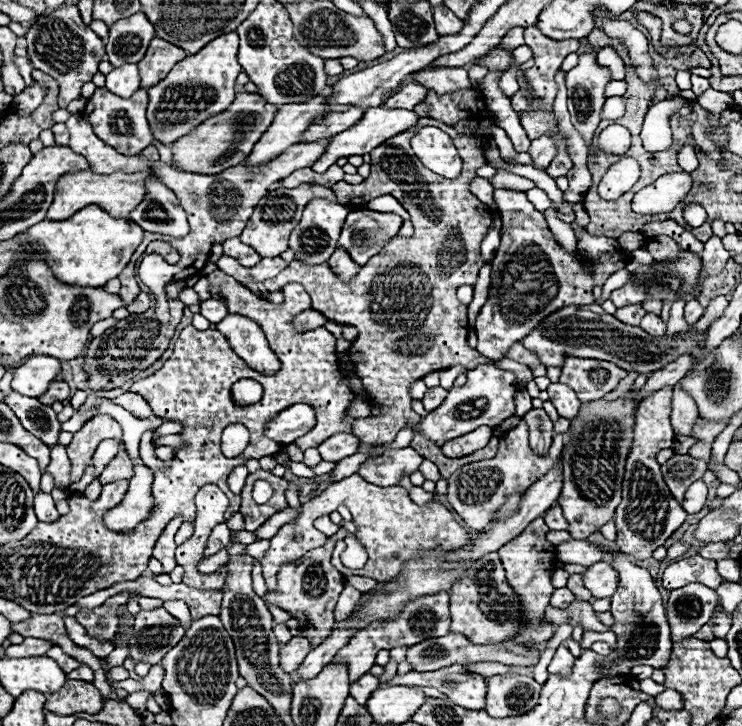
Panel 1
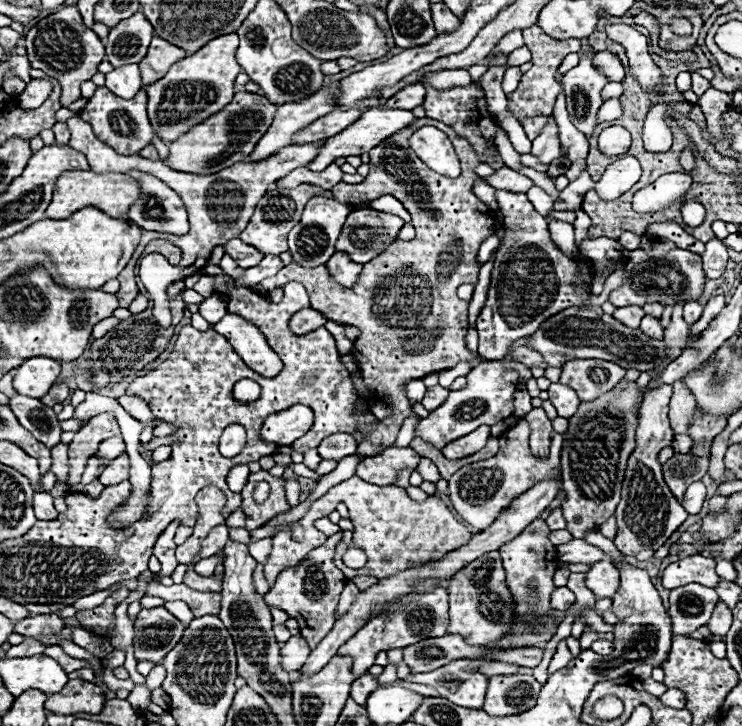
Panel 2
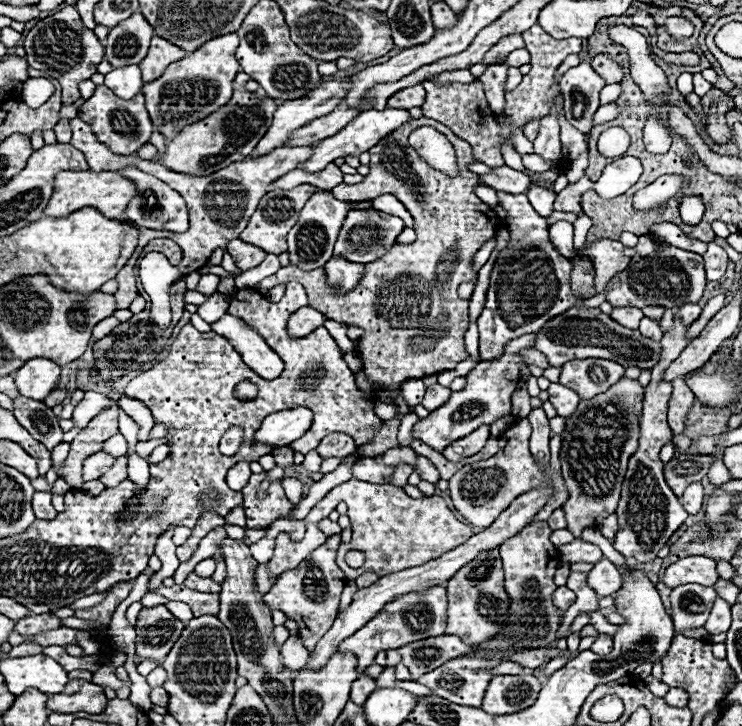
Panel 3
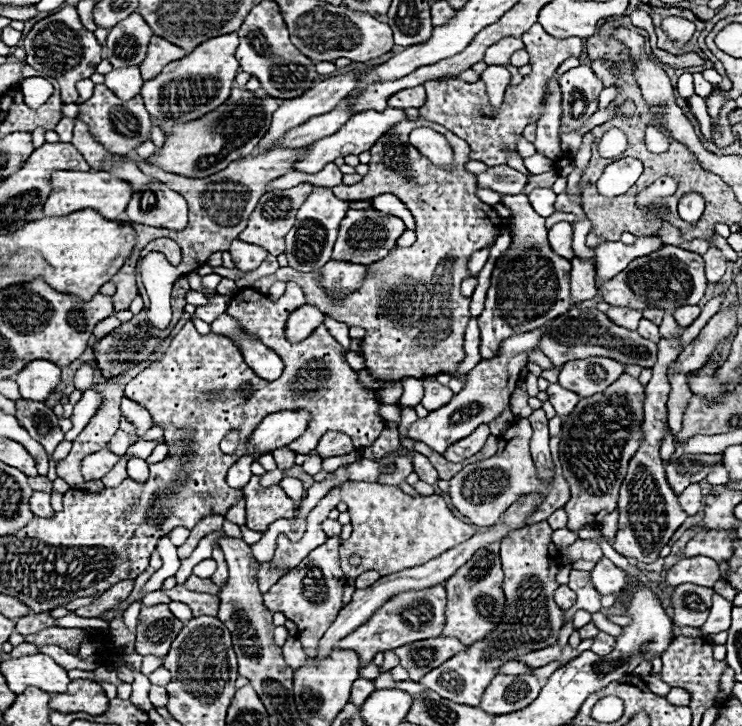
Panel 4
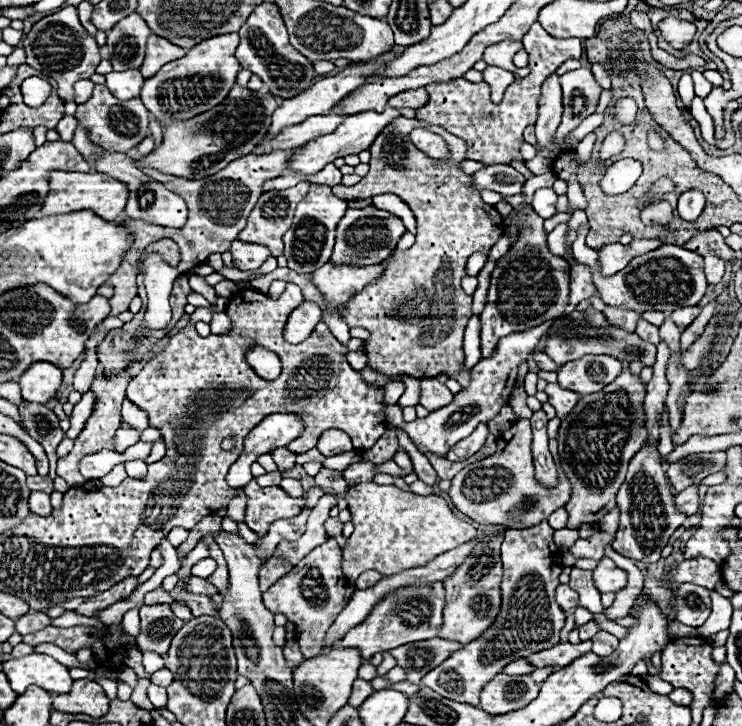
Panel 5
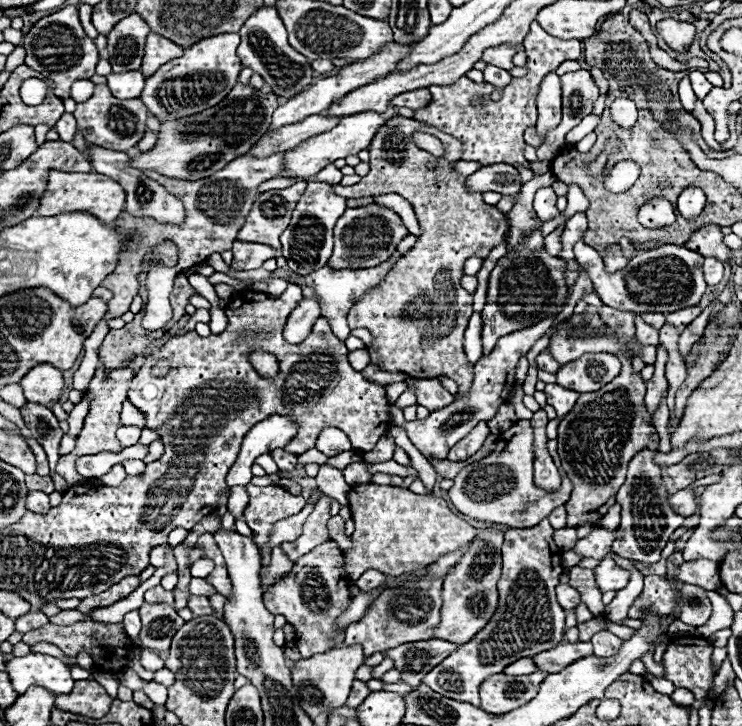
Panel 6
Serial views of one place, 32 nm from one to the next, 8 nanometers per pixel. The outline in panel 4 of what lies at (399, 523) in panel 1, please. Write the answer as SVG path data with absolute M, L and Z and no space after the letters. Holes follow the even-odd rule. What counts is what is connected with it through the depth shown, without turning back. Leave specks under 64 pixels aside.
M346 482L340 490L328 492L316 504L316 508L310 511L302 540L290 542L284 536L278 538L278 548L272 560L274 566L294 568L302 562L302 558L306 558L306 554L325 543L328 537L322 530L322 518L328 518L330 510L336 508L340 500L348 504L353 527L351 537L339 548L340 567L348 580L356 580L366 570L376 570L380 576L388 576L406 568L422 566L476 534L476 528L472 524L466 524L452 514L442 496L410 496L398 486L386 486L378 482ZM352 554L358 554L362 558L358 566L352 566L348 562Z

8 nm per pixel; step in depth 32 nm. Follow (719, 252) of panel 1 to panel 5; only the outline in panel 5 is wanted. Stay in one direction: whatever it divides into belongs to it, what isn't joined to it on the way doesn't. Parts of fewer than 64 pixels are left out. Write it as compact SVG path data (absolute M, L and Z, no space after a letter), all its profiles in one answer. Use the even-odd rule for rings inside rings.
M708 254L704 256L704 274L706 274L706 280L708 284L718 284L724 276L724 260L720 260L718 256L714 254Z

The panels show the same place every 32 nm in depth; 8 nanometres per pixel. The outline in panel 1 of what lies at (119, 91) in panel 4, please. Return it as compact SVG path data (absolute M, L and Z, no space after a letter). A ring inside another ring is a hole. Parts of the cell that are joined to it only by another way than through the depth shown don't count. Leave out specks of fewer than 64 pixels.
M124 64L106 74L106 88L120 98L130 98L140 88L140 76L136 64Z

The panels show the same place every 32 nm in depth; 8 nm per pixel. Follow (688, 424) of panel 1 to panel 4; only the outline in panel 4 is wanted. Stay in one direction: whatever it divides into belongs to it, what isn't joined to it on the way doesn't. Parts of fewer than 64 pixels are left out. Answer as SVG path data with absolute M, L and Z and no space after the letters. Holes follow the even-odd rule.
M684 372L670 374L670 384L672 384L672 390L668 396L668 426L670 426L672 434L676 434L682 428L684 408L688 406L692 392L688 388L688 374L684 374Z

